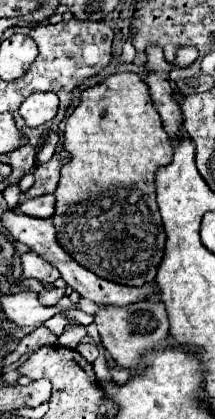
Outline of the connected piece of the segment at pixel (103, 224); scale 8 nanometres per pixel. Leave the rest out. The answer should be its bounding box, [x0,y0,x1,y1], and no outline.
[52,73,174,287]

